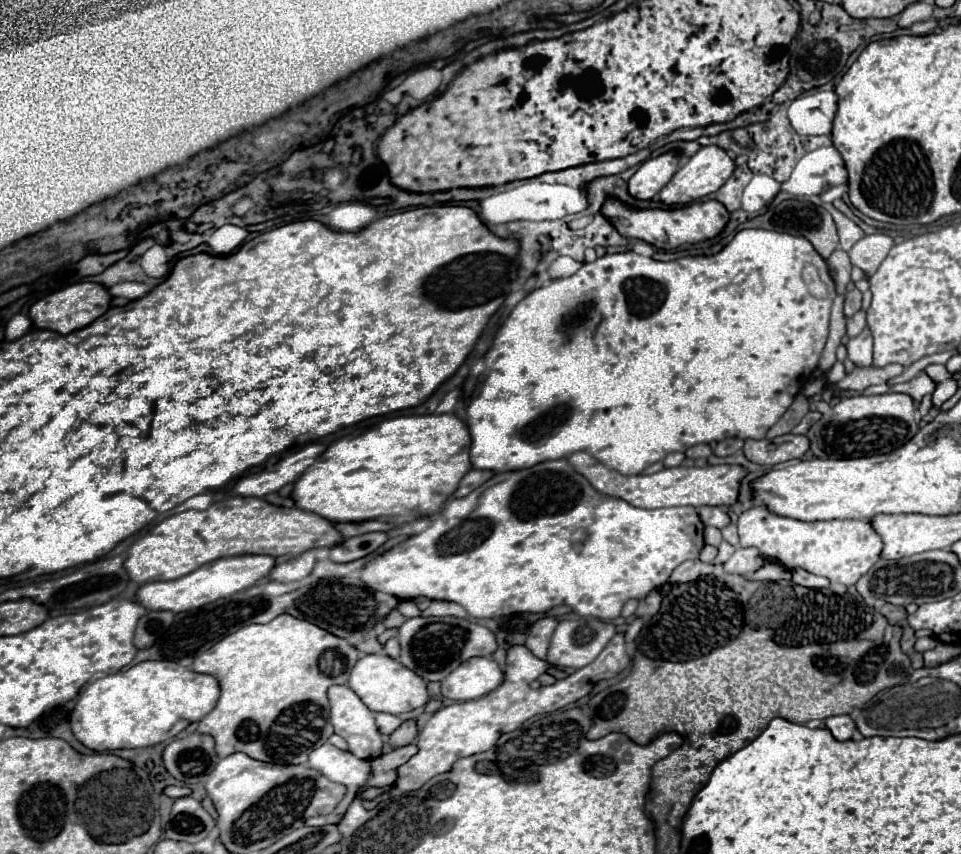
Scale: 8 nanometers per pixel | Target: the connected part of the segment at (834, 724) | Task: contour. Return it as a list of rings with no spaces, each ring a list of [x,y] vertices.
[[[830,716],[824,722],[836,740],[850,740],[856,730],[854,720],[850,716]]]

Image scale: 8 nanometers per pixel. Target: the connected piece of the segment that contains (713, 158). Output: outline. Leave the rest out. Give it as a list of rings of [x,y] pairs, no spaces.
[[[716,146],[700,148],[692,158],[688,158],[688,162],[680,166],[680,170],[672,176],[672,180],[662,188],[660,202],[664,202],[666,206],[676,206],[676,204],[690,204],[694,200],[700,200],[716,192],[732,176],[732,172],[734,172],[734,160],[728,156],[728,152]]]

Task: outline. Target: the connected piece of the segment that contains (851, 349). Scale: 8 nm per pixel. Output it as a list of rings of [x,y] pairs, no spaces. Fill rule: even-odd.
[[[864,328],[856,338],[850,338],[846,342],[846,348],[848,348],[848,358],[858,368],[868,368],[872,364],[872,336],[868,328]]]

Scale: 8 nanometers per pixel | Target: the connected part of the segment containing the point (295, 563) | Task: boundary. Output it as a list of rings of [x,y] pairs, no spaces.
[[[308,550],[308,552],[300,554],[298,558],[292,558],[292,560],[278,564],[270,572],[270,580],[280,580],[280,582],[302,580],[314,570],[314,564],[316,564],[316,550]]]

